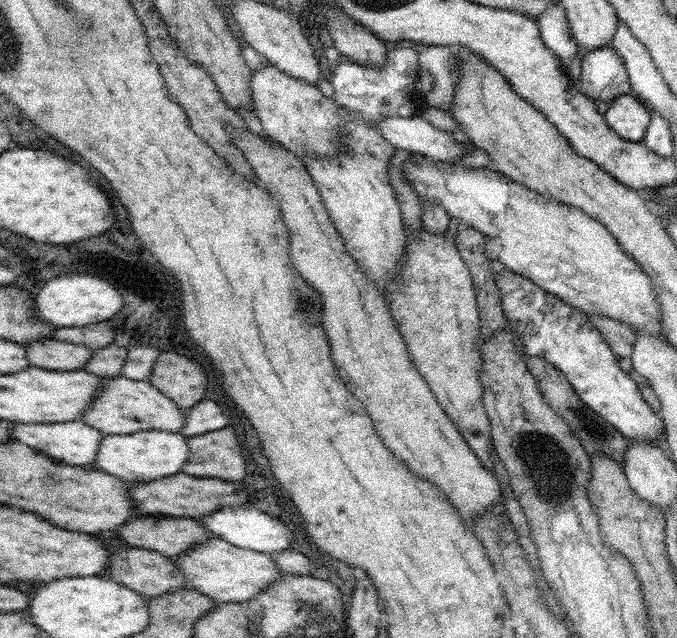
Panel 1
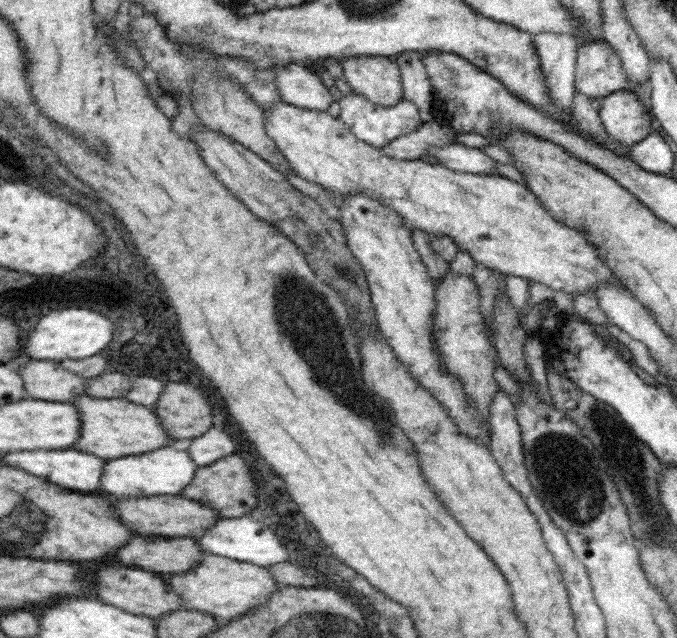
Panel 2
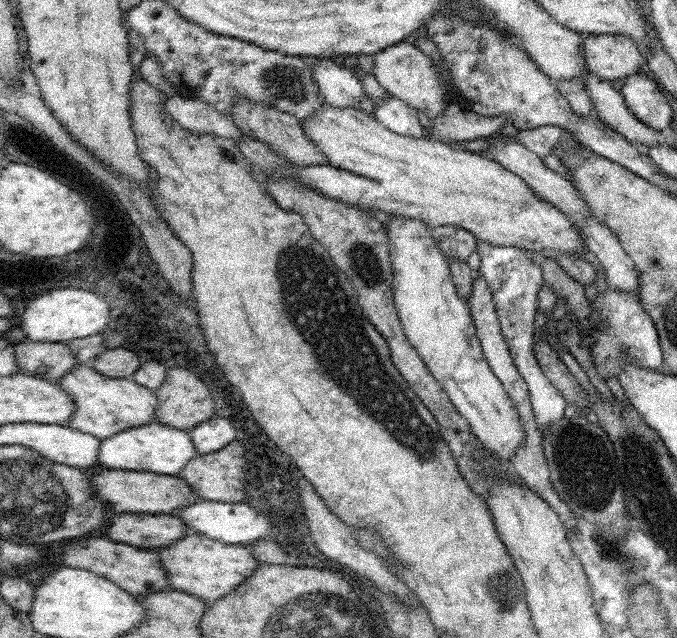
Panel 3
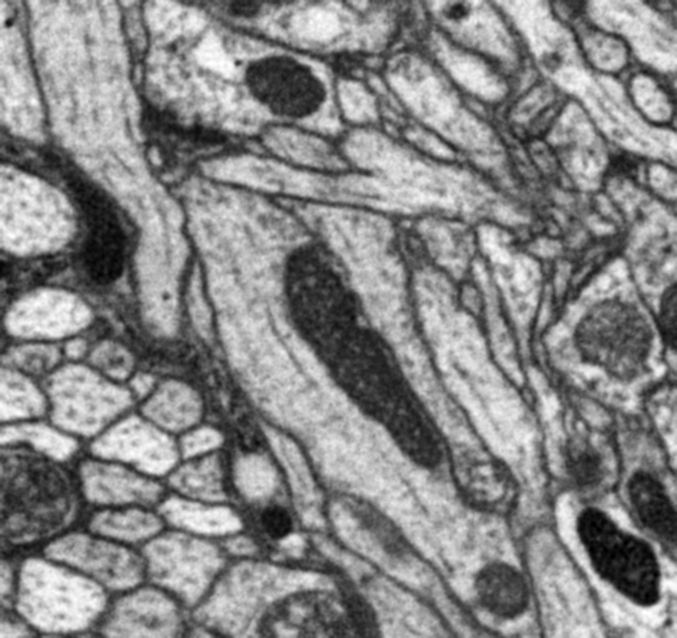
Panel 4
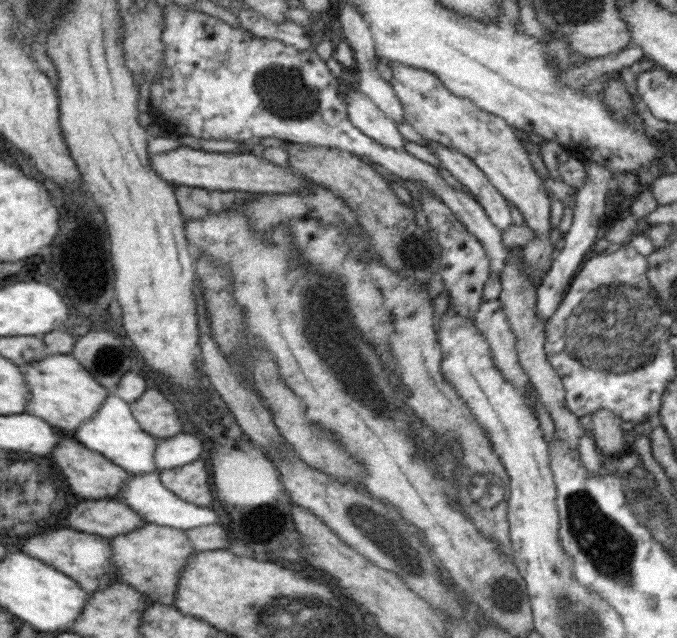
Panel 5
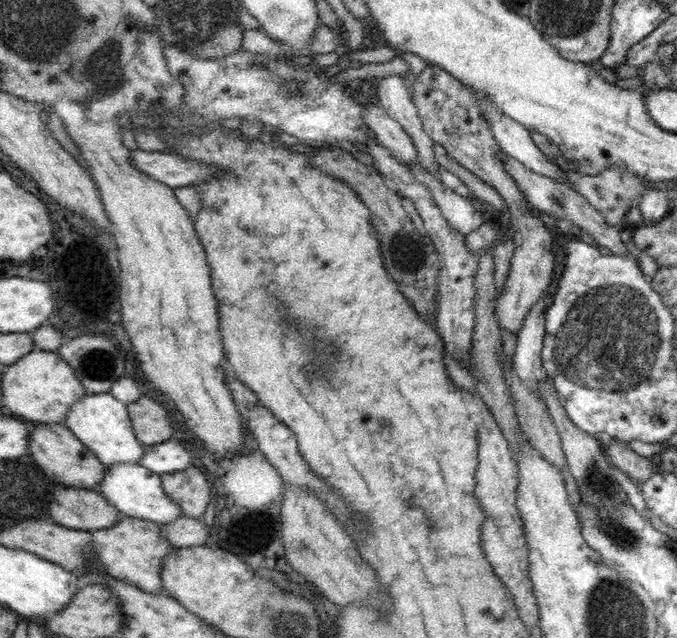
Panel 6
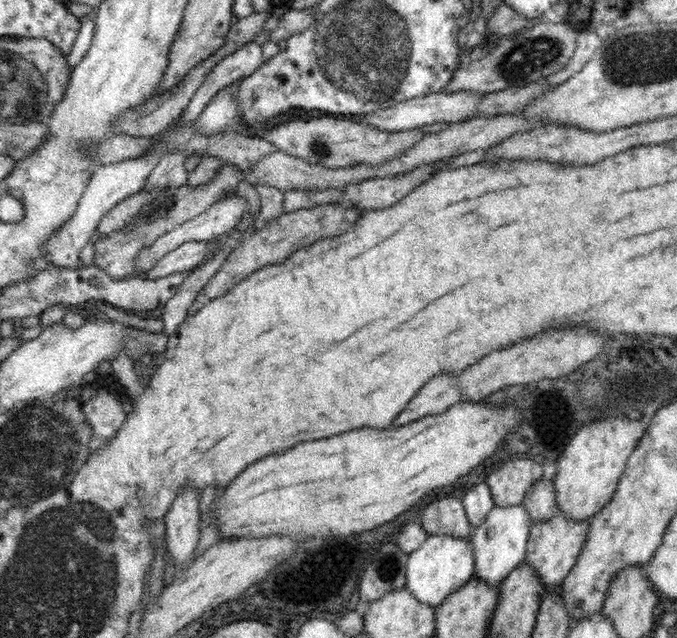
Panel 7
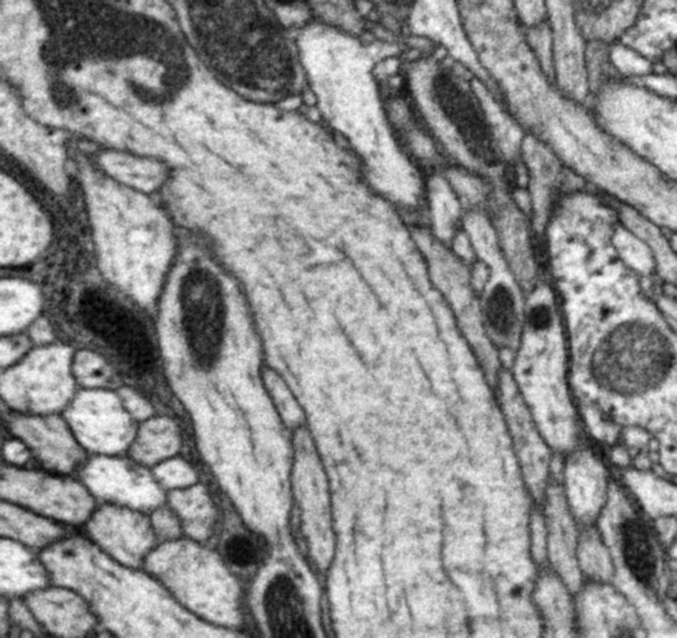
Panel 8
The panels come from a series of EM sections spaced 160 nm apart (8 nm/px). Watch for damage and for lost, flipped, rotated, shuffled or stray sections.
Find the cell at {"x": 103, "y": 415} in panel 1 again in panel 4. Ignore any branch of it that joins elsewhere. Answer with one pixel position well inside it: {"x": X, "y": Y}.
{"x": 84, "y": 402}

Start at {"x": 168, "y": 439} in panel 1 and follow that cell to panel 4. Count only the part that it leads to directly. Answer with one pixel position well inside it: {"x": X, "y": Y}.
{"x": 152, "y": 451}

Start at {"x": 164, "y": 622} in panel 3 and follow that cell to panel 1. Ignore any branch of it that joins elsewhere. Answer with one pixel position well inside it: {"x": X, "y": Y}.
{"x": 171, "y": 637}

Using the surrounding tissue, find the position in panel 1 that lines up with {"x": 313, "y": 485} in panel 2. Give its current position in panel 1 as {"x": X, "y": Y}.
{"x": 293, "y": 467}

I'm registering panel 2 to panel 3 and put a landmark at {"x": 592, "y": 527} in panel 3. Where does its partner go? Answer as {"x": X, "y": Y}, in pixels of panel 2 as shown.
{"x": 582, "y": 538}

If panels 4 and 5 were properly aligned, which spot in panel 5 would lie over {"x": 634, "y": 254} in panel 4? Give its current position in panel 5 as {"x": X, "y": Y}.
{"x": 639, "y": 249}

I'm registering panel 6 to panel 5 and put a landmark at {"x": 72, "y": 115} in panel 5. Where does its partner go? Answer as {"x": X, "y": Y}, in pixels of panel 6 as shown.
{"x": 63, "y": 126}

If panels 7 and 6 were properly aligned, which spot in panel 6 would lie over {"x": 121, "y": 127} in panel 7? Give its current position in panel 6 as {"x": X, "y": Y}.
{"x": 530, "y": 102}

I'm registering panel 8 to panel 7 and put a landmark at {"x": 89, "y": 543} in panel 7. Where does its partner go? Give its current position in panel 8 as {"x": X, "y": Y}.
{"x": 145, "y": 81}

